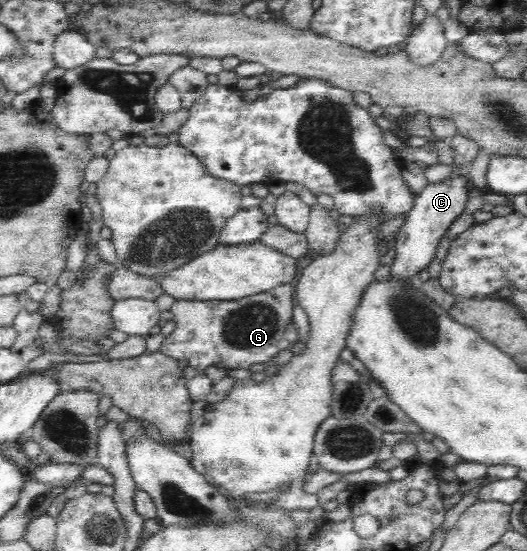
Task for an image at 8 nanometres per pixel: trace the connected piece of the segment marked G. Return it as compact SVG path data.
M291 284L276 286L261 294L231 301L175 301L170 311L174 316L175 327L172 333L164 338L160 351L167 357L187 360L187 366L194 368L198 374L207 366L218 366L228 370L248 369L251 364L263 364L272 360L281 350L287 350L297 342L297 330L293 326L294 289Z

